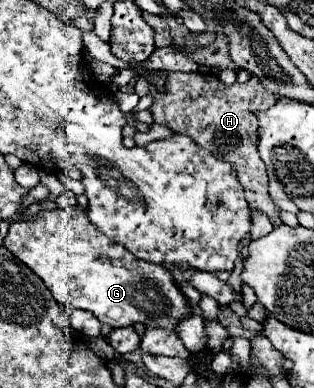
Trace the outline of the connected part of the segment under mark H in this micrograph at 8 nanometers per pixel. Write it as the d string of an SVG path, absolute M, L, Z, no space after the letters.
M166 73L166 91L158 91L150 77L140 75L134 91L140 97L150 95L154 99L148 109L154 123L192 137L200 147L210 149L214 157L228 161L236 171L250 209L266 213L274 229L282 225L280 207L268 195L268 175L258 155L258 121L254 115L254 109L270 109L276 103L274 93L268 93L256 77L250 77L246 83L224 85L214 73Z

